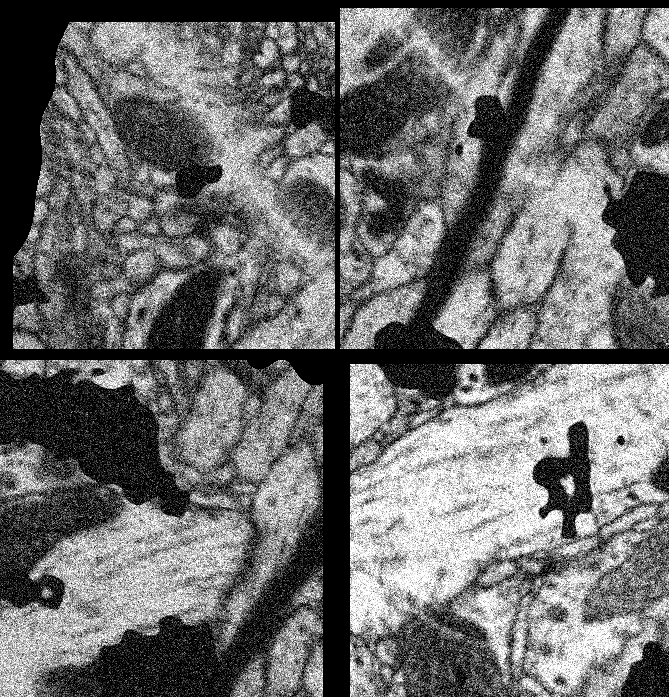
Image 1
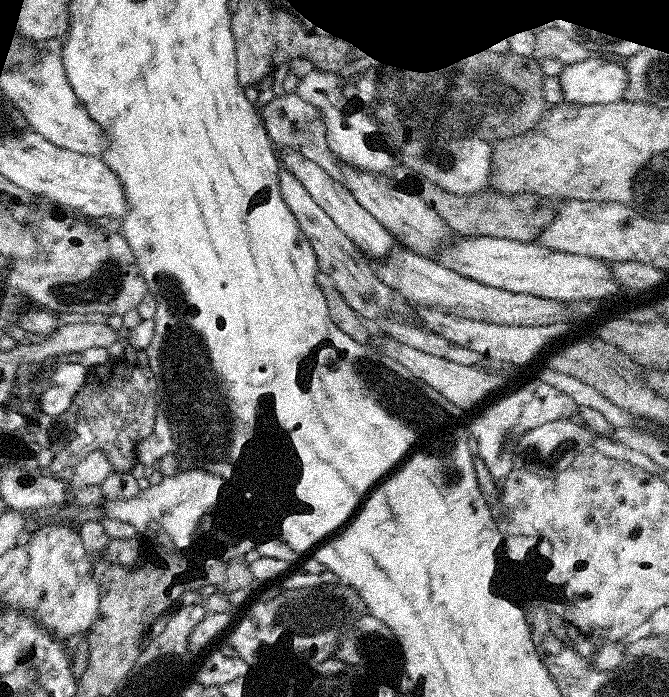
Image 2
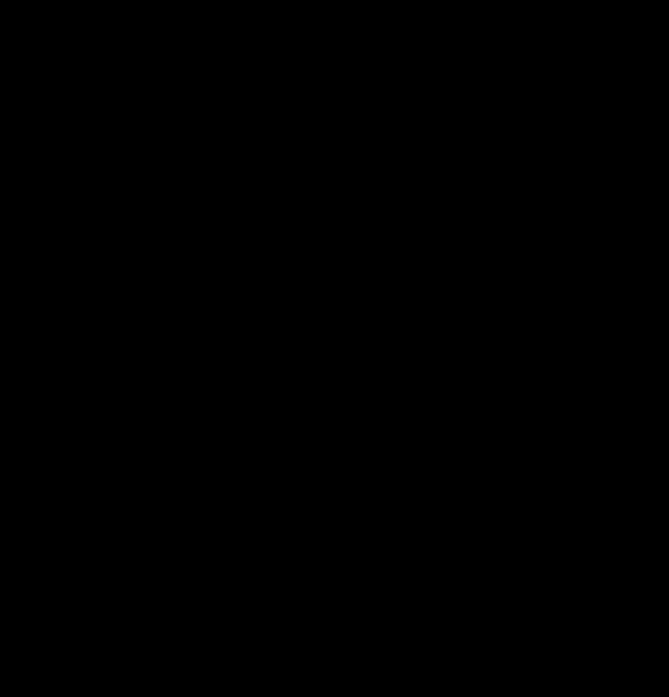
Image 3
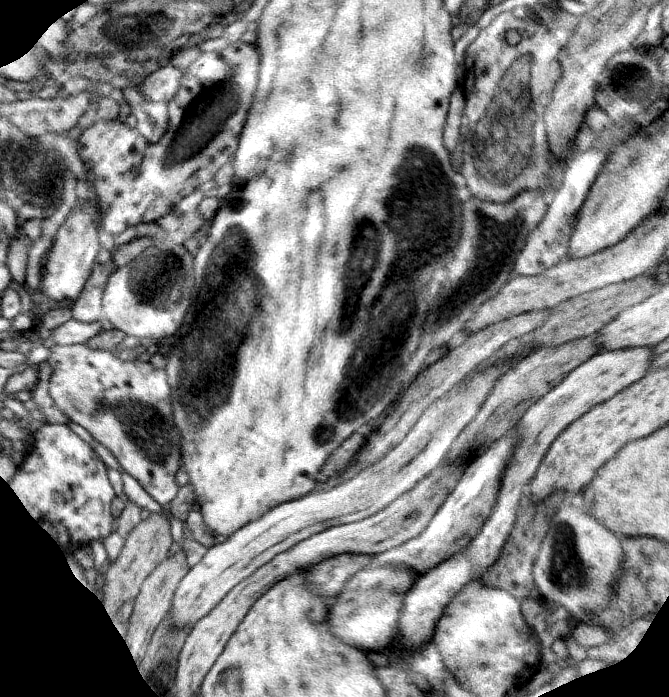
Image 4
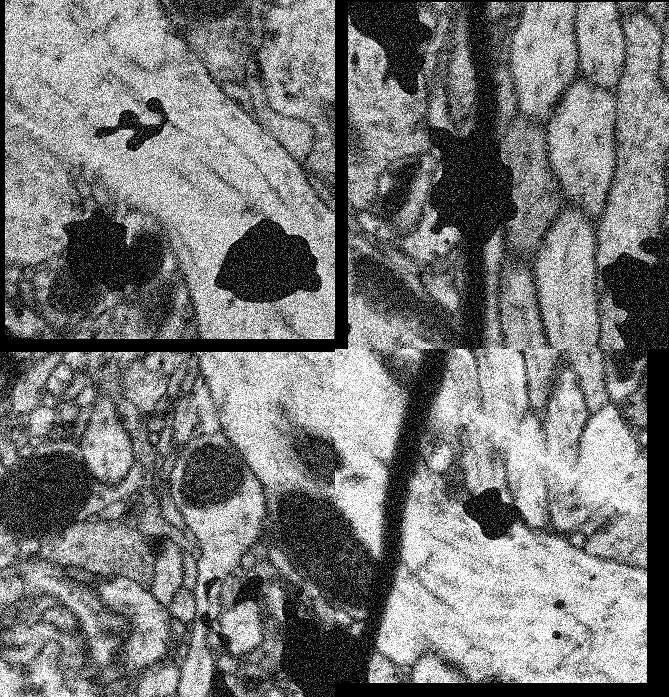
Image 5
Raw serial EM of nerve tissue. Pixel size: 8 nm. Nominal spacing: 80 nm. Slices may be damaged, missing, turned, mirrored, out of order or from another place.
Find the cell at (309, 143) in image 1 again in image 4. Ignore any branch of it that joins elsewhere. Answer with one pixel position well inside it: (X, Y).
(88, 309)

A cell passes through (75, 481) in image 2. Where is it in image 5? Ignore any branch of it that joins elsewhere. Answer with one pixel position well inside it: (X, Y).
(242, 628)

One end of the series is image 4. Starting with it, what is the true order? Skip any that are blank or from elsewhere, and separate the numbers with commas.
4, 1, 5, 2

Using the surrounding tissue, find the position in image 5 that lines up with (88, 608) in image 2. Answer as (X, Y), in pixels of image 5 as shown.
(119, 585)

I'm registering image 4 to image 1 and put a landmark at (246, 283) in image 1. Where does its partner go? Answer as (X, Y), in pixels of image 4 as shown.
(199, 172)

